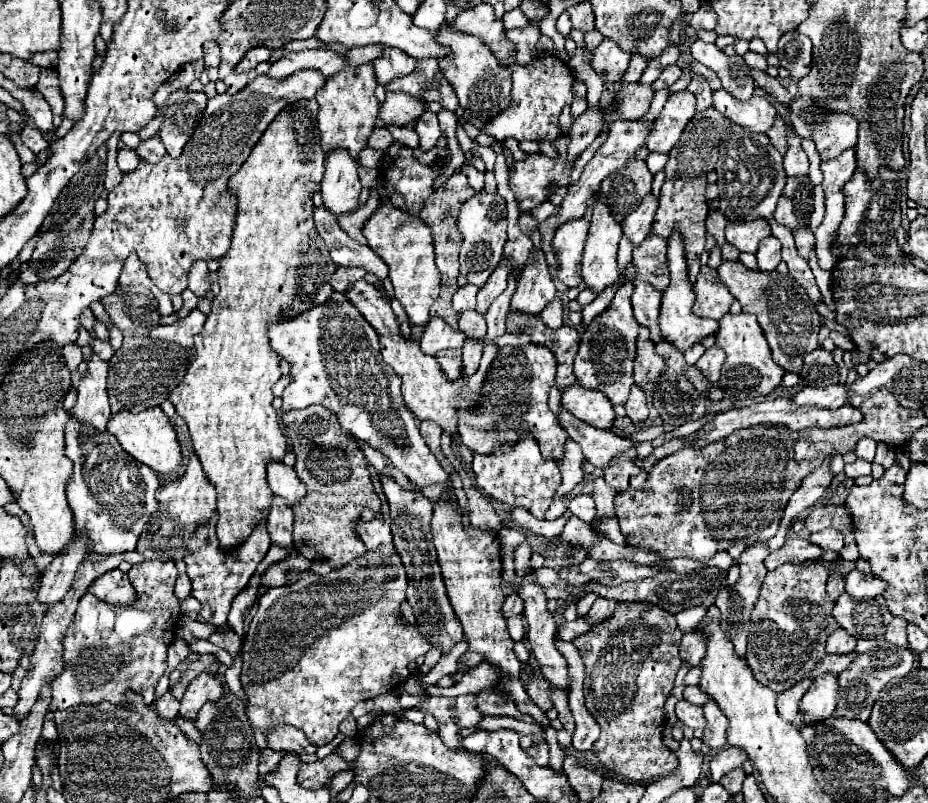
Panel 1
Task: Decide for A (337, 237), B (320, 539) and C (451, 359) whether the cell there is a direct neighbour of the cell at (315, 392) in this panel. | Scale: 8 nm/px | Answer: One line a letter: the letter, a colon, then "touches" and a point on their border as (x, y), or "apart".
A: apart
B: touches (331, 413)
C: apart

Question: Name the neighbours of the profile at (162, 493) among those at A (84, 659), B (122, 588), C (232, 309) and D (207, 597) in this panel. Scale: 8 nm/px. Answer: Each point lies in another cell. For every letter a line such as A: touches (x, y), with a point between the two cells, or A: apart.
A: touches (160, 558)
B: apart
C: touches (206, 476)
D: touches (193, 532)

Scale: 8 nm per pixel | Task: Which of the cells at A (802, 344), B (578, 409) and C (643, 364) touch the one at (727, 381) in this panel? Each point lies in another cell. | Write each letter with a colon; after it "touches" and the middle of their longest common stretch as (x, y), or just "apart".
A: touches (765, 339)
B: apart
C: apart

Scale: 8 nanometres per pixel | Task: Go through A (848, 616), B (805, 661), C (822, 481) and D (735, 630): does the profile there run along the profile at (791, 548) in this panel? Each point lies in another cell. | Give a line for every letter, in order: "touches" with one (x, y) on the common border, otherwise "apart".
A: apart
B: touches (785, 563)
C: touches (779, 547)
D: touches (763, 562)

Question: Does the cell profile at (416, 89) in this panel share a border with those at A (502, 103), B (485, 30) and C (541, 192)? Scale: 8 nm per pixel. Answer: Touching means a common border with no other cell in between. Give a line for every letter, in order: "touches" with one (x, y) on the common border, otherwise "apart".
A: touches (448, 81)
B: apart
C: apart

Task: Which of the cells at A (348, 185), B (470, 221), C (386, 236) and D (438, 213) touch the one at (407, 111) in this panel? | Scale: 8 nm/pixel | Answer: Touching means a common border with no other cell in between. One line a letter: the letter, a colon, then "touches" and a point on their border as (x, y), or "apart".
A: apart
B: apart
C: apart
D: apart

